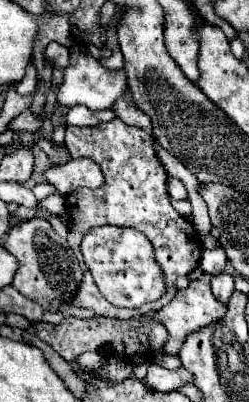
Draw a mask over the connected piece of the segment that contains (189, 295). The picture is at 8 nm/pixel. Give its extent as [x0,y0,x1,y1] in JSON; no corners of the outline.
[155,274,227,354]

